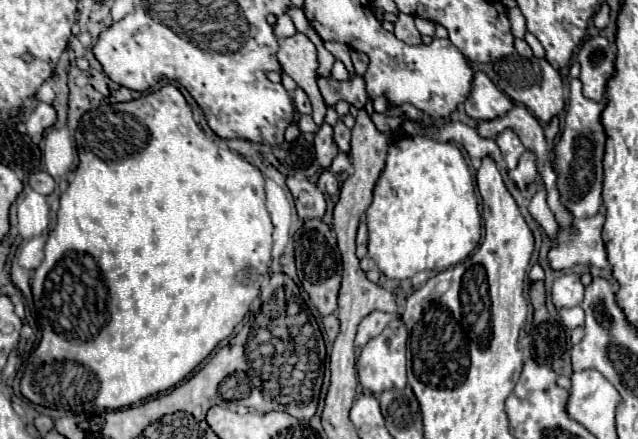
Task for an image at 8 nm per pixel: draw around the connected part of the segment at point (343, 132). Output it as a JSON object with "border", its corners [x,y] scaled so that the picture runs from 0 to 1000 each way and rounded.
{"border":[[[536,276],[524,285],[524,321],[533,344],[542,344],[542,349],[549,344],[549,294]]]}

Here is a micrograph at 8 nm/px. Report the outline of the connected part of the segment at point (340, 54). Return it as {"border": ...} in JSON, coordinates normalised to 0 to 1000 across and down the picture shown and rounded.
{"border":[[[508,98],[508,107],[524,125],[527,139],[539,144],[539,153],[545,157],[545,171],[552,175],[555,171],[555,153],[552,153],[552,139],[549,139],[549,125],[545,125],[545,107],[536,103],[536,98]]]}

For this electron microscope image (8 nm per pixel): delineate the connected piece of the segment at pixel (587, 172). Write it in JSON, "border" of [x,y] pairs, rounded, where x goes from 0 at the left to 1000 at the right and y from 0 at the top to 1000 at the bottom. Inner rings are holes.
{"border":[[[893,185],[893,244],[887,257],[884,303],[871,326],[871,385],[875,385],[875,435],[878,458],[890,467],[900,494],[928,494],[944,467],[944,349],[947,349],[947,294],[940,285],[947,235],[922,230],[912,216],[912,189]]]}

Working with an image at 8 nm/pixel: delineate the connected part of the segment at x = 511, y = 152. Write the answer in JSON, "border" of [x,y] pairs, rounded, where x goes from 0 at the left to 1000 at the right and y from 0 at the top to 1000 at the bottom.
{"border":[[[790,294],[777,312],[777,326],[781,326],[784,344],[787,344],[787,358],[790,358],[793,376],[796,376],[796,385],[806,385],[809,371],[812,371],[812,358],[821,349],[821,330],[812,317],[812,308],[803,294]]]}

